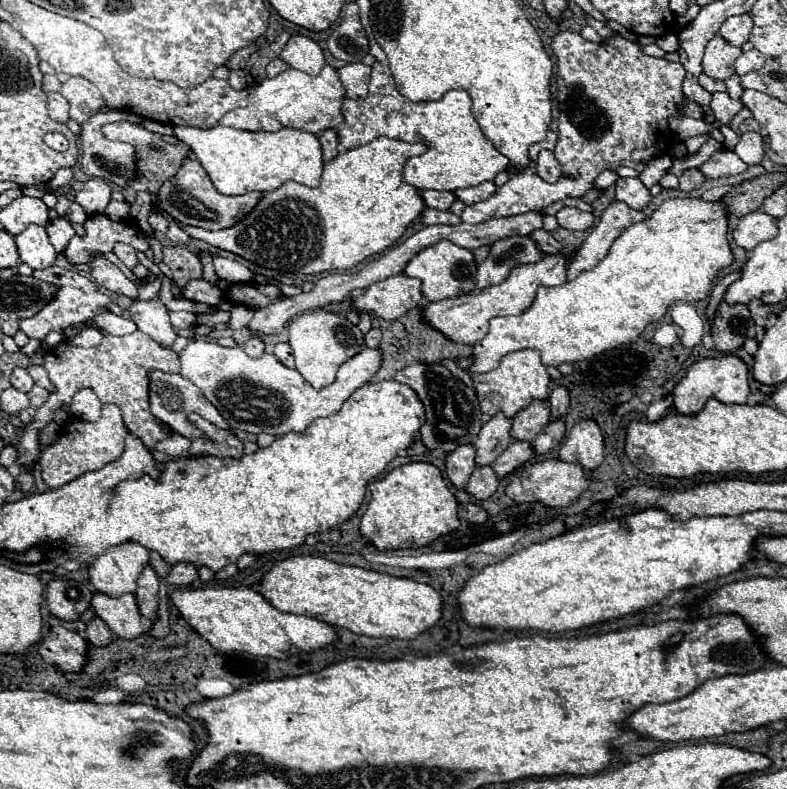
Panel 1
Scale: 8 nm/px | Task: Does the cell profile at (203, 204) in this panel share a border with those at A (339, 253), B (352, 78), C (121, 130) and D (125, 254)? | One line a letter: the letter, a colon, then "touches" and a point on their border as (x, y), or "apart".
A: touches (223, 227)
B: apart
C: touches (173, 175)
D: apart

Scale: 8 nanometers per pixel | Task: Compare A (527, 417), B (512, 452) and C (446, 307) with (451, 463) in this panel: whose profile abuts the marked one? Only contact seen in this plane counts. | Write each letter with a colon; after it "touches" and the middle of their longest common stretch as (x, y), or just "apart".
A: apart
B: apart
C: apart

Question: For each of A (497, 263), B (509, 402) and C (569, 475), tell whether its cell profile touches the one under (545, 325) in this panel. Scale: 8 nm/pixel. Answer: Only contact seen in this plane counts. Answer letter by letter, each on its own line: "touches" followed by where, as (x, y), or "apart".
A: apart
B: touches (510, 353)
C: apart

